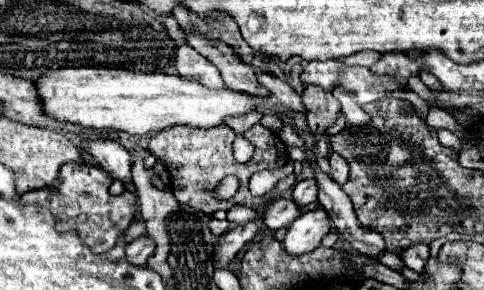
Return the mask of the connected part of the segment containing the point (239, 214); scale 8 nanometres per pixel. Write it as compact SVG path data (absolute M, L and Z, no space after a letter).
M238 205L238 207L234 207L232 211L228 211L228 221L242 225L242 223L246 223L246 221L252 221L256 215L258 215L258 213L256 213L254 209Z

